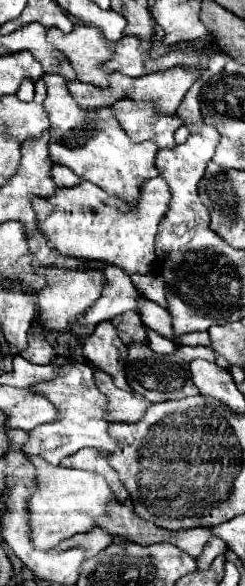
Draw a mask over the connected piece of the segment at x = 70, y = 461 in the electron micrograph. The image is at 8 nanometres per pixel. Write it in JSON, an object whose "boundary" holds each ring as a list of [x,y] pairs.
{"boundary":[[[81,449],[81,451],[77,451],[75,455],[65,457],[65,459],[61,461],[61,465],[63,465],[63,467],[85,469],[85,471],[95,471],[95,473],[103,475],[105,481],[109,483],[109,487],[113,489],[115,497],[117,497],[119,501],[125,501],[129,493],[127,493],[127,489],[123,487],[123,483],[119,481],[117,471],[109,465],[107,459],[109,459],[109,453],[105,453],[105,451],[99,451],[99,449]]]}

